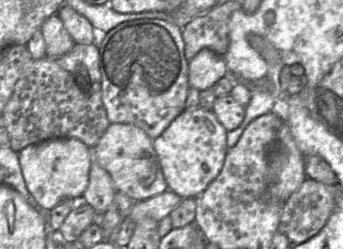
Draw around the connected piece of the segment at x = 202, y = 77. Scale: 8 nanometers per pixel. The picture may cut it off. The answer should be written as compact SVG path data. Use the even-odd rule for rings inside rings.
M202 49L189 62L189 86L199 91L212 88L227 74L231 73L228 71L223 56L209 49Z

